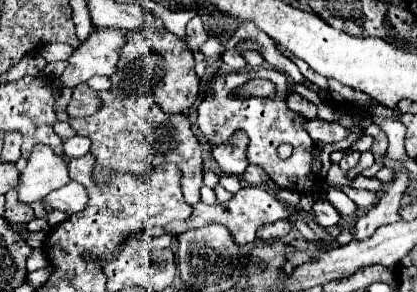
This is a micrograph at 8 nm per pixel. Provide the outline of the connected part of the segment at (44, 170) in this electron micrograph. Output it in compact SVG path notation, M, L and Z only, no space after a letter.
M37 145L27 161L27 167L21 171L21 179L19 179L19 199L23 203L35 203L41 201L47 193L67 185L71 181L69 171L67 171L67 157L65 155L57 155L49 145Z

